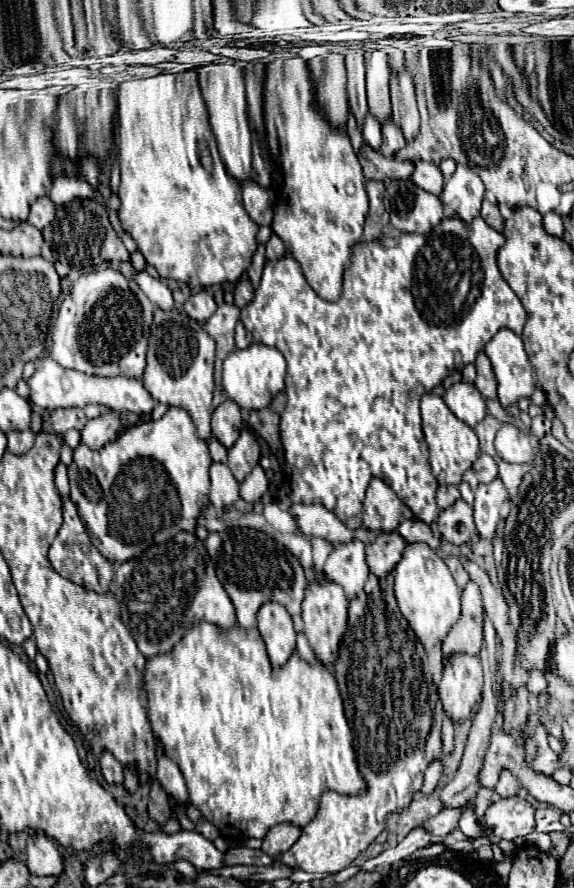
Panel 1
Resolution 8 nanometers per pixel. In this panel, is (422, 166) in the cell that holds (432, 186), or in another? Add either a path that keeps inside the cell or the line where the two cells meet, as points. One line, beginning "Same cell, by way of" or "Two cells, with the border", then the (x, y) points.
Same cell, by way of (432, 179)

